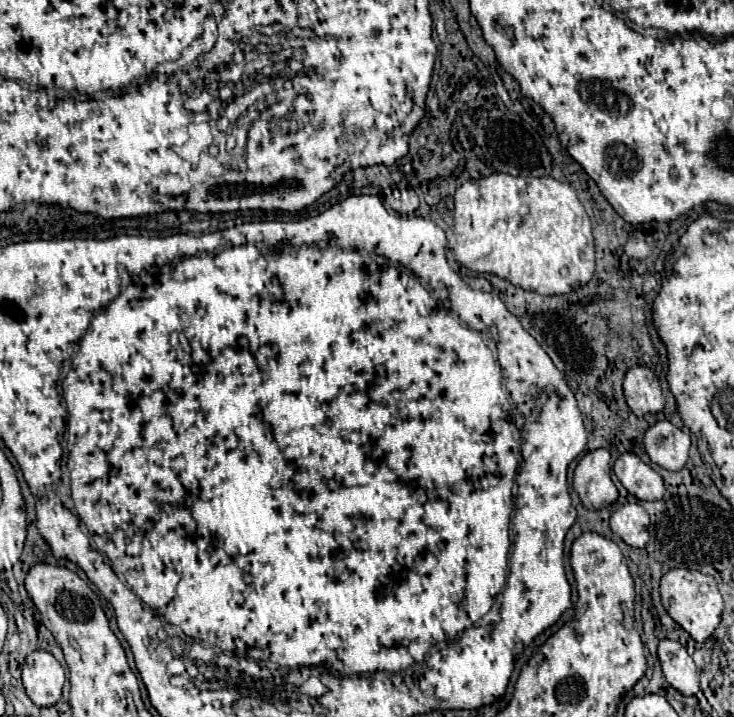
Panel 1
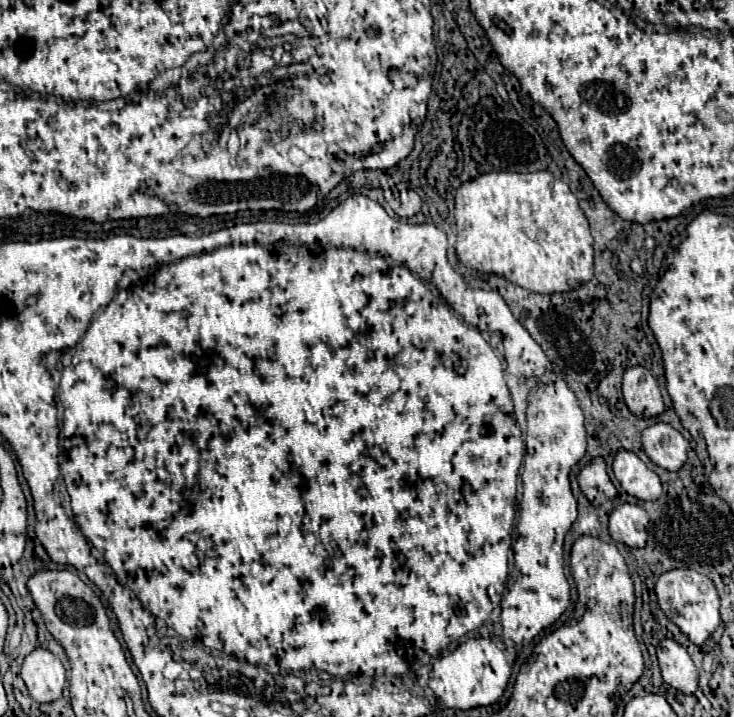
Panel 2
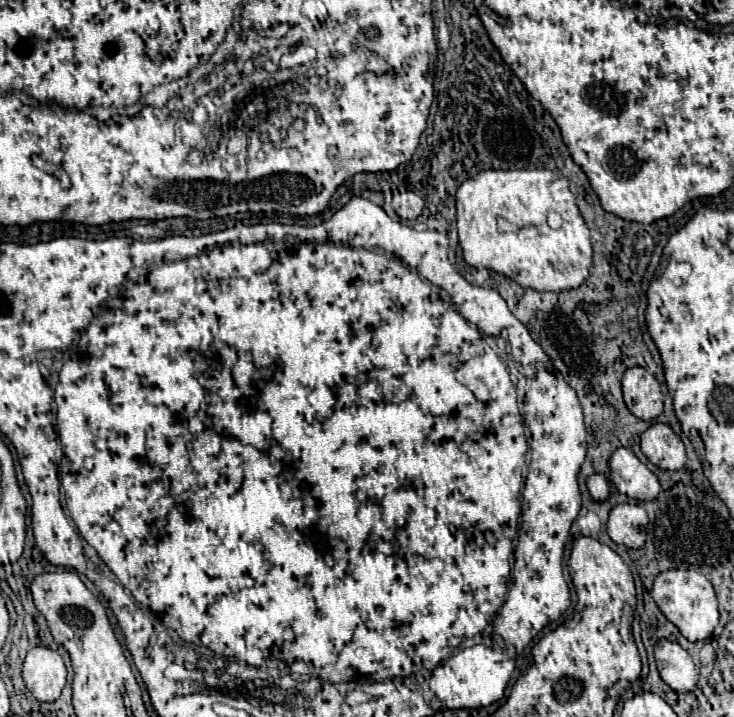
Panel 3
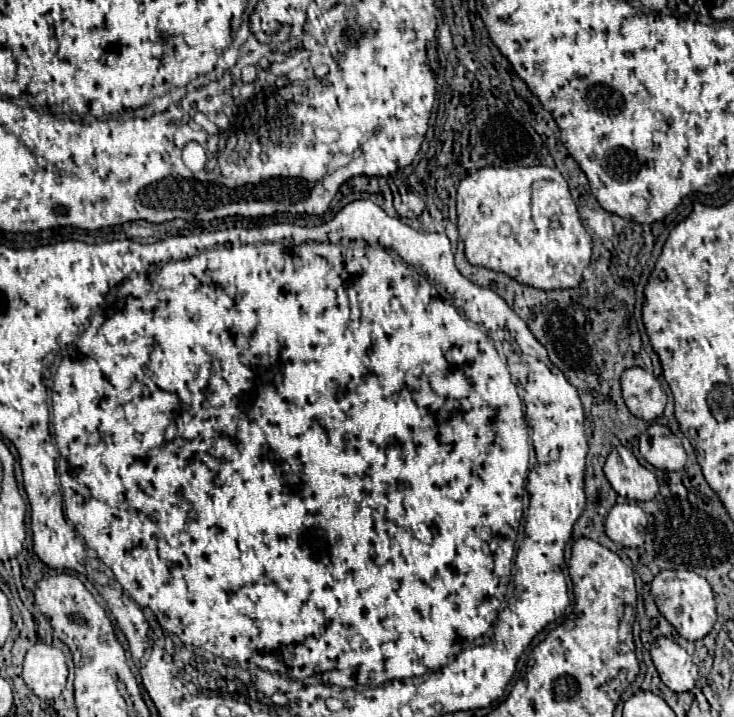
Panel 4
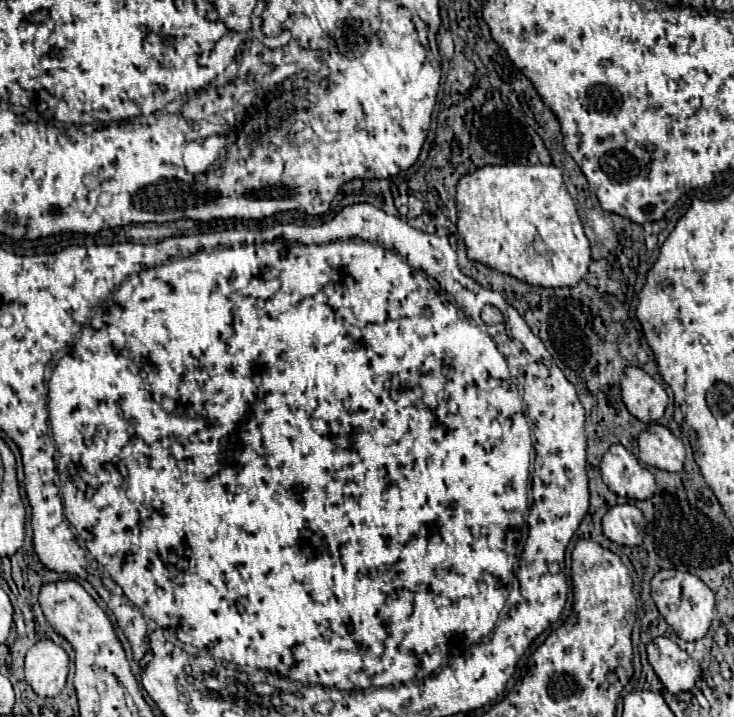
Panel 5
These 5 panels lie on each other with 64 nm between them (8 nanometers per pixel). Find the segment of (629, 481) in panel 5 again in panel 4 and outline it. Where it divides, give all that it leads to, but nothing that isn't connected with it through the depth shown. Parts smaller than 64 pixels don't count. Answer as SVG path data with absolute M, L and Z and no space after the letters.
M624 446L612 448L604 464L604 474L618 496L630 500L652 500L658 492L656 476L636 460L632 450Z

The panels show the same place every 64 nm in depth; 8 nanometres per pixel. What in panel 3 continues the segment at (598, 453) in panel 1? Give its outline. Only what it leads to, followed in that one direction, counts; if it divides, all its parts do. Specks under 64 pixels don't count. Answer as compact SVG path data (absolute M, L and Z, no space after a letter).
M592 476L588 478L588 490L592 494L594 500L602 502L608 498L608 484L606 484L606 478L604 476Z

